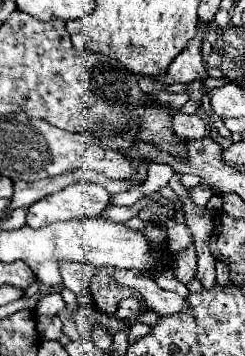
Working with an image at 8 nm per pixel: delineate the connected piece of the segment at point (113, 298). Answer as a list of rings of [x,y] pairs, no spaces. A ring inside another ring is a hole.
[[[99,267],[97,275],[89,283],[89,289],[91,289],[93,301],[95,301],[95,309],[101,313],[107,313],[107,315],[113,315],[117,311],[119,301],[123,301],[135,293],[133,287],[119,285],[115,281],[111,267]]]

